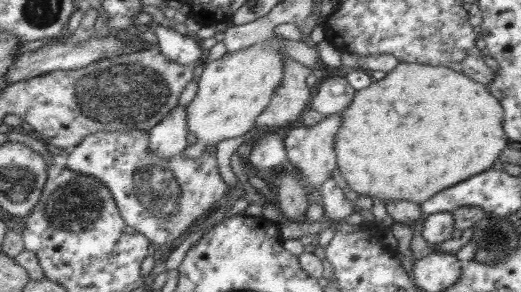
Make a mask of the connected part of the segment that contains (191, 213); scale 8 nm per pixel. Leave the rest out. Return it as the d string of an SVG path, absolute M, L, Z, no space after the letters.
M130 130L129 132L94 132L89 136L86 136L82 140L83 142L75 147L75 150L73 150L73 152L67 156L67 162L65 162L64 167L72 170L73 172L80 172L81 174L98 178L104 184L104 186L109 189L109 192L111 192L115 204L118 205L122 219L129 226L132 226L135 230L137 230L137 232L145 235L151 243L159 244L161 247L161 252L171 252L171 250L174 249L173 242L175 242L175 240L184 238L193 225L195 225L203 217L206 217L210 212L213 212L222 204L223 201L225 201L225 198L228 198L229 192L227 192L227 189L230 186L220 177L217 157L215 157L217 152L205 151L205 153L201 154L201 156L199 156L197 159L189 159L189 157L185 157L185 152L183 152L179 153L179 155L175 155L175 157L171 157L171 159L167 161L167 159L161 159L161 157L153 155L153 151L149 149L149 139L149 133L147 130Z

